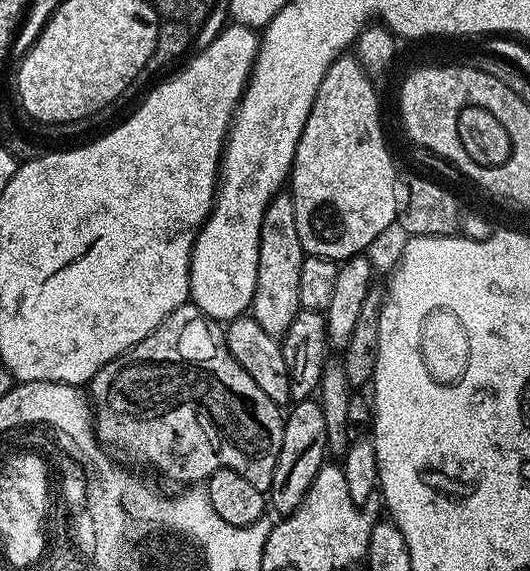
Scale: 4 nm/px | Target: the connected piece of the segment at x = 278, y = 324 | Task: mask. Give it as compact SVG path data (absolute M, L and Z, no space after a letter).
M282 191L273 198L263 215L263 231L259 235L259 271L255 275L255 295L251 315L267 331L267 335L281 339L291 327L301 308L299 299L299 271L306 259L306 251L295 231L295 207L292 196Z

